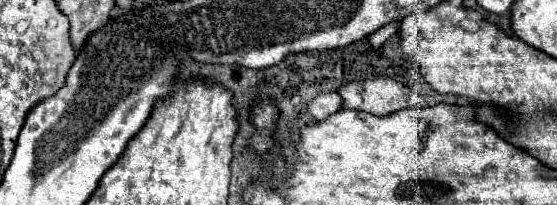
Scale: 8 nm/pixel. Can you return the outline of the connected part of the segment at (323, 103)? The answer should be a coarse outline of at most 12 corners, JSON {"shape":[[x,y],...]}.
{"shape":[[335,92],[317,94],[307,110],[315,120],[325,120],[341,108]]}

